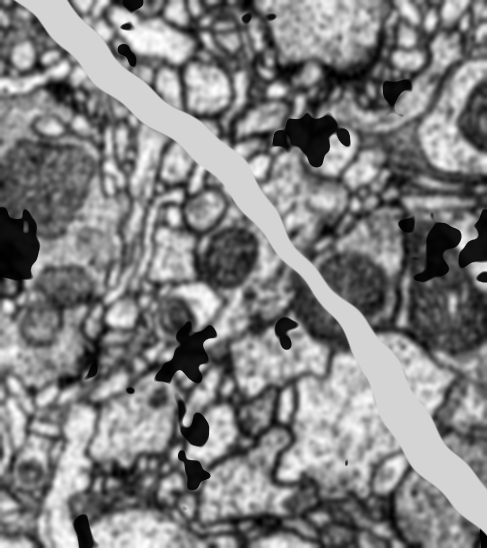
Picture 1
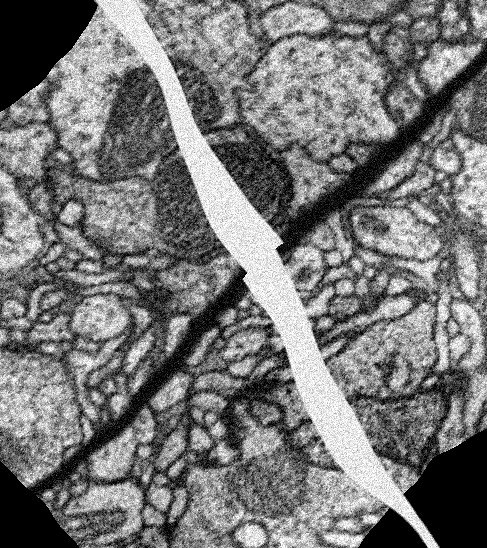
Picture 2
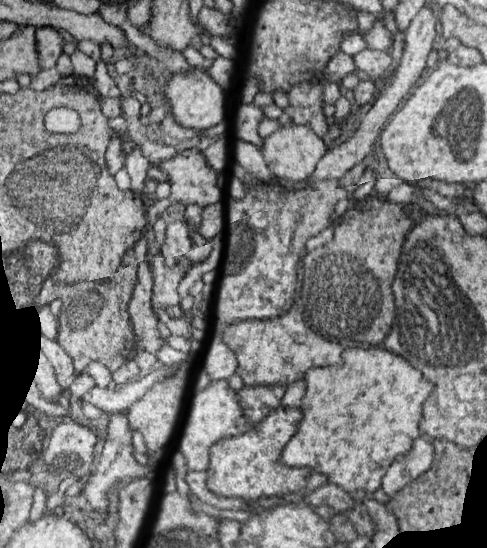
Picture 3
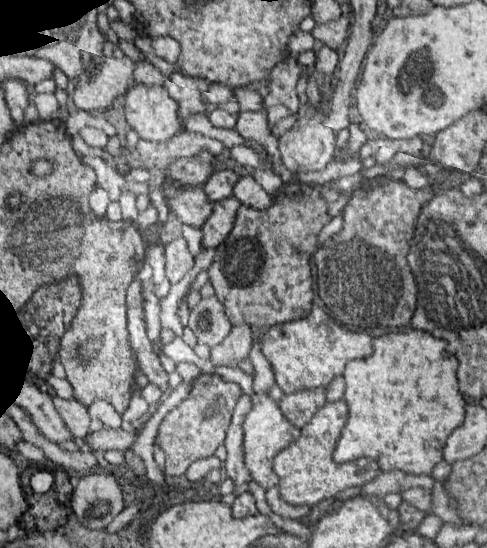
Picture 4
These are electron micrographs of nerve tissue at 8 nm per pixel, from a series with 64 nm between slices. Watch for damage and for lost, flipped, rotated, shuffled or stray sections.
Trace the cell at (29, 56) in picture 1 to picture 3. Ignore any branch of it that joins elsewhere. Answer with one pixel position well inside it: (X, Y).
(50, 41)

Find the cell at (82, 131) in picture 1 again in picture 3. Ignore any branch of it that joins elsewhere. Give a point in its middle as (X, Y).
(115, 159)

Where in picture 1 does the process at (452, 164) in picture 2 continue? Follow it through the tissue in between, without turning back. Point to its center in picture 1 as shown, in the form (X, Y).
(170, 487)

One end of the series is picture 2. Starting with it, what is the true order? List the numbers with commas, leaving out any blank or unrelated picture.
2, 4, 3, 1

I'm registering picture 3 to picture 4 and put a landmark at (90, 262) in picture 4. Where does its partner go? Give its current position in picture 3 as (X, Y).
(87, 224)

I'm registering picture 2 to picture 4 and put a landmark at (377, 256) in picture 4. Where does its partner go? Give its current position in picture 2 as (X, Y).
(166, 200)

